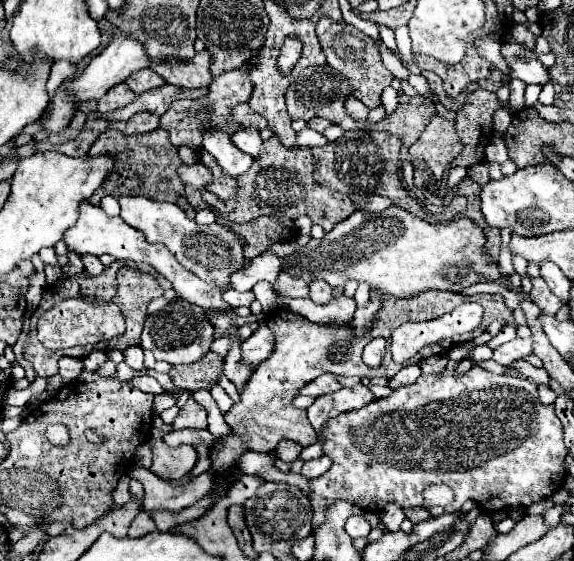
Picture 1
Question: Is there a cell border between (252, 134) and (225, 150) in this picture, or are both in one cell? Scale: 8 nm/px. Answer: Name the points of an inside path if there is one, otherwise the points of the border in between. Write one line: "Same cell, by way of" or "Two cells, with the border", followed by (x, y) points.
Two cells, with the border (230, 135), (231, 141), (240, 150), (242, 150), (242, 152), (245, 152), (246, 154), (252, 156), (253, 159)

